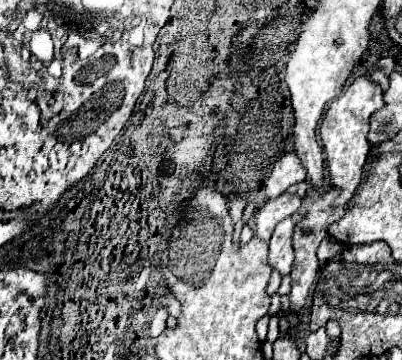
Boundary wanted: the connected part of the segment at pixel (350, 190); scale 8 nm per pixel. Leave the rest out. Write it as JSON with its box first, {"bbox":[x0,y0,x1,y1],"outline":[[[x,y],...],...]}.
{"bbox":[320,72,384,206],"outline":[[[364,72],[334,100],[338,104],[338,108],[336,108],[338,116],[330,118],[330,106],[326,110],[326,116],[320,124],[320,140],[322,140],[322,146],[324,146],[324,154],[326,154],[326,168],[328,168],[330,184],[342,188],[334,206],[346,204],[352,198],[352,194],[354,194],[354,190],[360,182],[362,166],[364,166],[368,152],[370,152],[370,142],[368,142],[370,116],[384,106],[382,96],[384,96],[384,92],[382,92],[380,84],[372,82],[370,74]]]}

